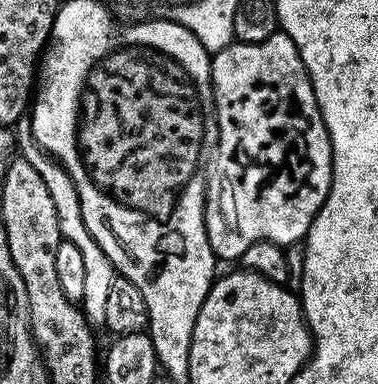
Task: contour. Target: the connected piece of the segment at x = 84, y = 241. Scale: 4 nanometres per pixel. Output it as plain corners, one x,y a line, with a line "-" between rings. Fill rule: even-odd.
40,150
28,153
27,159
31,162
31,166
35,166
35,170
39,170
43,182
47,182
47,190
51,190
51,202
55,202
55,214
59,214
59,230
64,243
74,244
77,247
77,252
83,256
83,267
87,274
83,286
83,298
79,304
84,311
85,319
93,326
104,325
107,314
107,297
111,291
111,282
115,275
113,263
107,258
107,254
103,254
103,250
99,250
99,246
91,238
87,226
83,222
79,196
69,175
65,173
65,169
56,160

